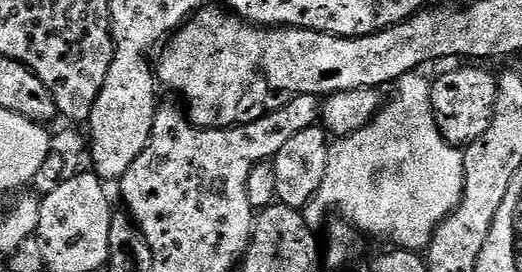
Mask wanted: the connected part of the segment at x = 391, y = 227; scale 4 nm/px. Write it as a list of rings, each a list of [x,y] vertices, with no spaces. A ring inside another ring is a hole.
[[[413,71],[398,80],[396,84],[396,90],[398,92],[394,95],[394,100],[387,102],[383,106],[382,110],[375,116],[373,122],[368,126],[362,127],[358,130],[353,137],[347,138],[345,141],[333,148],[330,156],[330,164],[326,170],[326,176],[324,181],[320,185],[320,189],[312,196],[309,201],[309,210],[314,210],[318,215],[326,215],[333,207],[338,207],[341,203],[350,203],[354,199],[354,219],[352,223],[359,232],[367,231],[370,235],[387,235],[391,239],[392,244],[397,245],[399,248],[412,252],[425,252],[429,248],[434,232],[438,230],[442,222],[448,218],[459,206],[462,204],[462,196],[466,194],[466,156],[457,147],[453,147],[447,139],[442,136],[440,129],[436,125],[436,117],[434,116],[434,110],[432,109],[432,101],[430,100],[430,84],[429,78],[425,79],[422,73]]]

